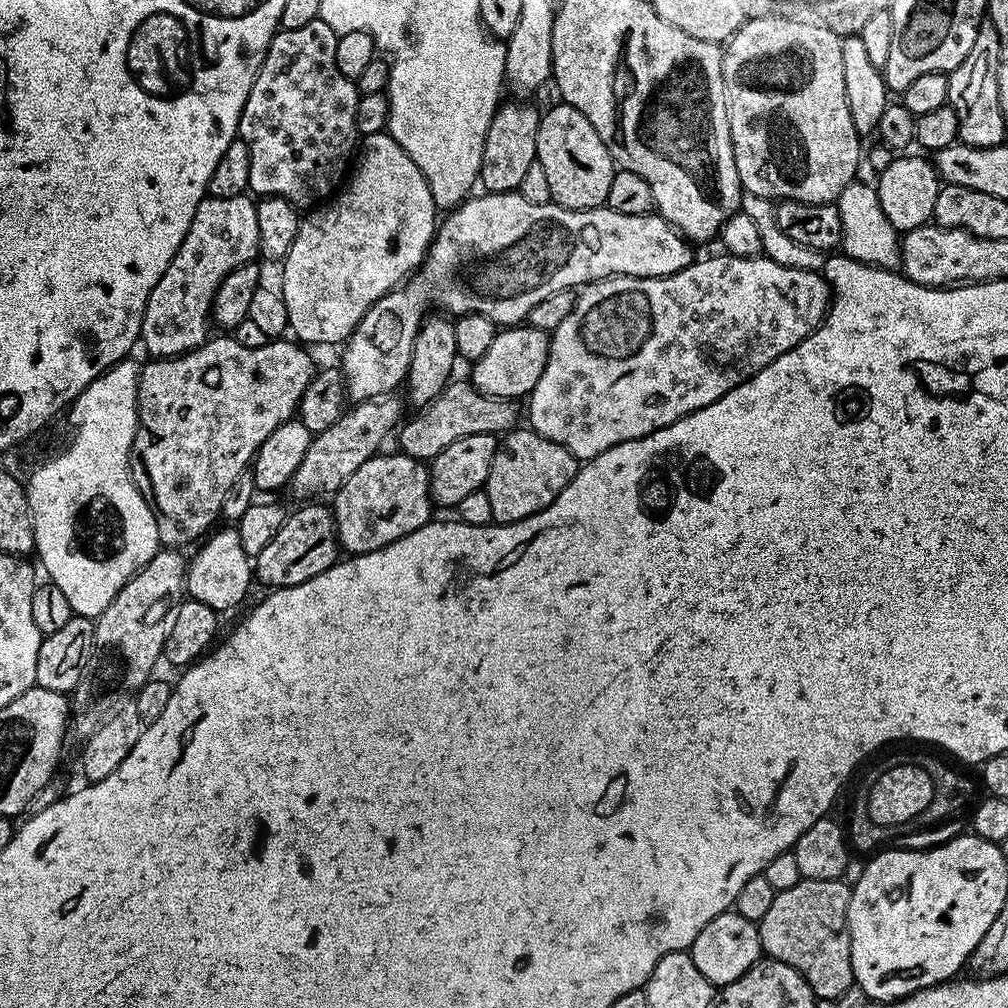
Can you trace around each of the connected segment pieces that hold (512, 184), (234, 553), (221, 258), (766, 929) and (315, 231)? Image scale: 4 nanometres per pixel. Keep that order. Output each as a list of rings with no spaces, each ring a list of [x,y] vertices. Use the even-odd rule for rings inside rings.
[[[504,102],[496,109],[486,134],[486,146],[482,150],[479,183],[484,192],[515,192],[519,189],[526,170],[536,163],[540,118],[541,113],[535,112],[528,104]]]
[[[235,527],[211,533],[204,541],[204,546],[196,556],[187,563],[185,571],[185,591],[187,595],[196,601],[203,602],[206,606],[224,613],[236,607],[246,596],[250,582],[253,583],[254,572],[249,556],[242,548],[241,538]]]
[[[248,194],[234,198],[205,195],[198,210],[194,210],[194,222],[190,222],[178,254],[166,266],[166,274],[158,278],[158,286],[150,290],[140,327],[140,340],[142,348],[144,344],[149,352],[147,355],[152,358],[183,356],[209,339],[212,299],[218,286],[230,270],[253,263],[259,251],[256,200]]]
[[[843,879],[805,880],[790,890],[777,892],[770,910],[758,922],[760,947],[770,960],[794,966],[817,1000],[834,1000],[854,983],[850,962],[848,903],[851,887]]]
[[[387,131],[363,137],[358,148],[358,159],[355,161],[346,183],[331,197],[328,206],[328,209],[324,209],[324,206],[317,207],[301,219],[298,226],[298,238],[294,238],[294,246],[290,246],[286,258],[282,262],[284,273],[280,276],[280,284],[278,283],[278,291],[284,295],[286,302],[286,314],[291,335],[304,346],[313,346],[312,344],[343,345],[366,314],[366,310],[370,310],[370,306],[374,306],[374,302],[378,302],[378,298],[382,298],[387,292],[391,292],[393,288],[403,284],[424,263],[424,256],[428,253],[428,247],[432,245],[432,237],[435,236],[438,227],[438,209],[422,170],[418,170],[418,166],[414,166],[410,154],[406,154],[406,150],[402,150],[402,146],[398,146],[398,142],[394,142],[394,138],[389,136]]]

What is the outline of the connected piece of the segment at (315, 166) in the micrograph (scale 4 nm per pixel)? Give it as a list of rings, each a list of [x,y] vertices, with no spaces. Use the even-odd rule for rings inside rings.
[[[319,19],[299,30],[277,31],[270,42],[262,66],[250,86],[238,133],[239,139],[245,140],[250,150],[248,187],[257,197],[280,196],[295,204],[297,209],[308,210],[327,201],[341,187],[349,171],[358,144],[356,111],[361,95],[354,81],[338,70],[336,37],[336,32]]]

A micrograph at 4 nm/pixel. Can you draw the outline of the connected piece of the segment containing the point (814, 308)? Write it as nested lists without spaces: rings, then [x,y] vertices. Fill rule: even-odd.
[[[761,254],[742,258],[741,256],[712,256],[709,260],[697,259],[669,276],[608,276],[605,280],[596,280],[593,284],[585,284],[576,292],[576,301],[562,321],[562,326],[550,333],[546,370],[542,370],[542,378],[538,378],[538,386],[534,386],[531,396],[527,397],[528,420],[533,432],[550,442],[558,442],[577,461],[587,462],[598,454],[618,446],[622,442],[641,440],[659,428],[670,426],[686,414],[698,410],[702,406],[710,406],[722,394],[734,390],[742,382],[746,382],[758,370],[770,366],[774,358],[794,350],[812,332],[816,331],[828,314],[830,303],[830,285],[820,272],[810,270],[794,270],[790,266],[778,266],[778,262],[769,260]]]

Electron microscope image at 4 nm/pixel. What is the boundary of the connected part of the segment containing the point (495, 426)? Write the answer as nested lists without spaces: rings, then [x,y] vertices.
[[[453,379],[444,387],[442,394],[434,398],[434,402],[415,413],[413,420],[405,419],[399,425],[399,451],[421,462],[431,462],[438,454],[442,454],[442,450],[446,450],[446,446],[450,446],[450,442],[458,442],[458,438],[470,438],[470,434],[496,436],[517,427],[516,407],[511,400],[482,394],[467,379]]]

